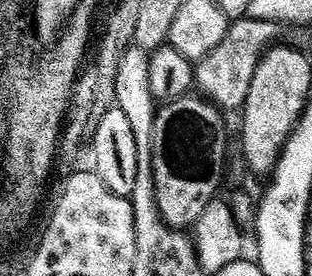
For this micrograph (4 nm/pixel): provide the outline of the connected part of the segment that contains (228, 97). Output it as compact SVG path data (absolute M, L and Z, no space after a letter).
M249 17L233 20L220 45L209 54L208 58L202 59L195 66L195 84L201 94L224 111L241 110L247 101L250 85L261 58L283 38L281 31L283 30L279 23Z

